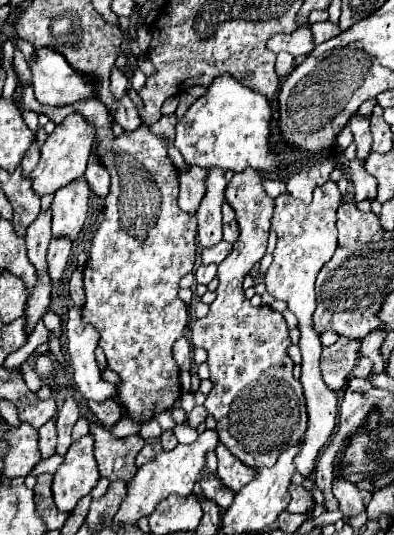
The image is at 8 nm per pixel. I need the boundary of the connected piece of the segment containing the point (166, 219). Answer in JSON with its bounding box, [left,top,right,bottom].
[22,88,196,424]

